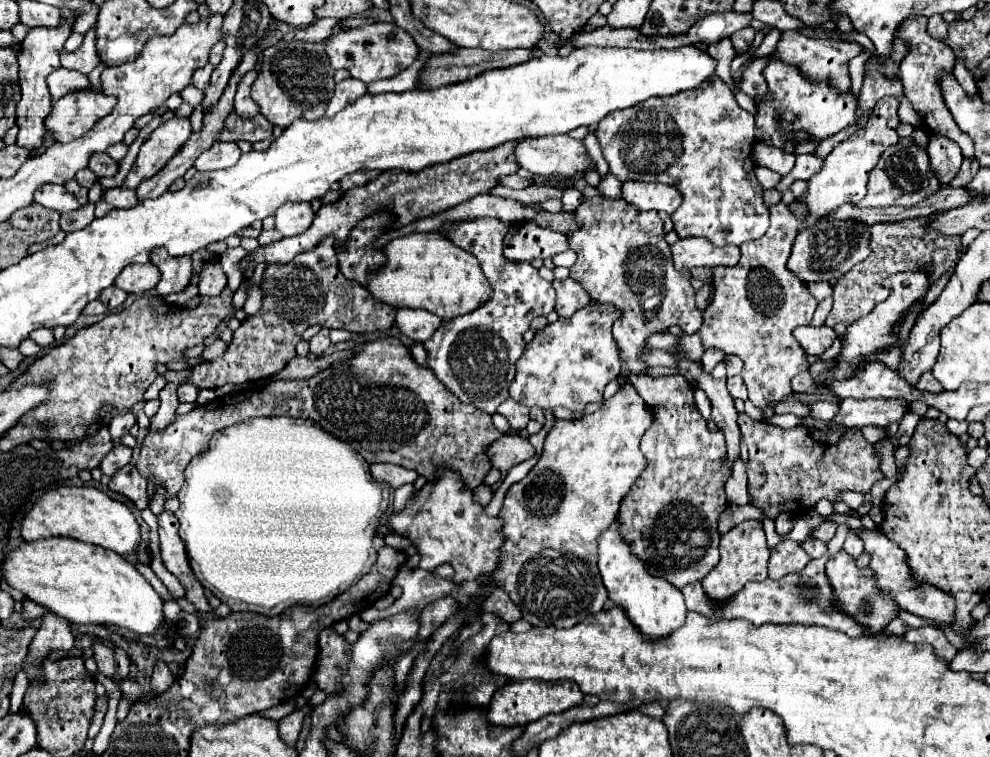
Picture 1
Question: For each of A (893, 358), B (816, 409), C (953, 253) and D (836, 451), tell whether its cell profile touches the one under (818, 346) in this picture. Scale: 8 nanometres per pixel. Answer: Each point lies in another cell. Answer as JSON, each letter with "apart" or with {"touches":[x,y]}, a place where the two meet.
{"A":"apart","B":"apart","C":{"touches":[832,329]},"D":"apart"}

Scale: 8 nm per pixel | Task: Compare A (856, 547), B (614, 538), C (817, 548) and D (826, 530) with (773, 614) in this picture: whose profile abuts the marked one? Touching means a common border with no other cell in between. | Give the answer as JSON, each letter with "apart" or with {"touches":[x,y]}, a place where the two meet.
{"A":{"touches":[845,538]},"B":{"touches":[684,600]},"C":{"touches":[822,555]},"D":{"touches":[833,536]}}

